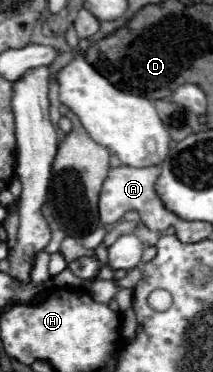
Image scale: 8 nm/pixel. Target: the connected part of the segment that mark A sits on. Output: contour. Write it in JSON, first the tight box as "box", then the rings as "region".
{"box":[100,165,182,231],"region":[[[152,165],[152,167],[144,167],[144,169],[136,169],[136,167],[116,167],[108,173],[102,193],[100,193],[100,221],[102,225],[106,223],[118,223],[118,219],[126,213],[126,211],[138,211],[138,213],[146,213],[148,211],[148,229],[152,231],[166,231],[168,227],[176,227],[182,219],[178,215],[174,215],[172,211],[166,209],[166,205],[162,203],[160,195],[156,193],[154,183],[158,181],[160,175],[160,167]]]}

